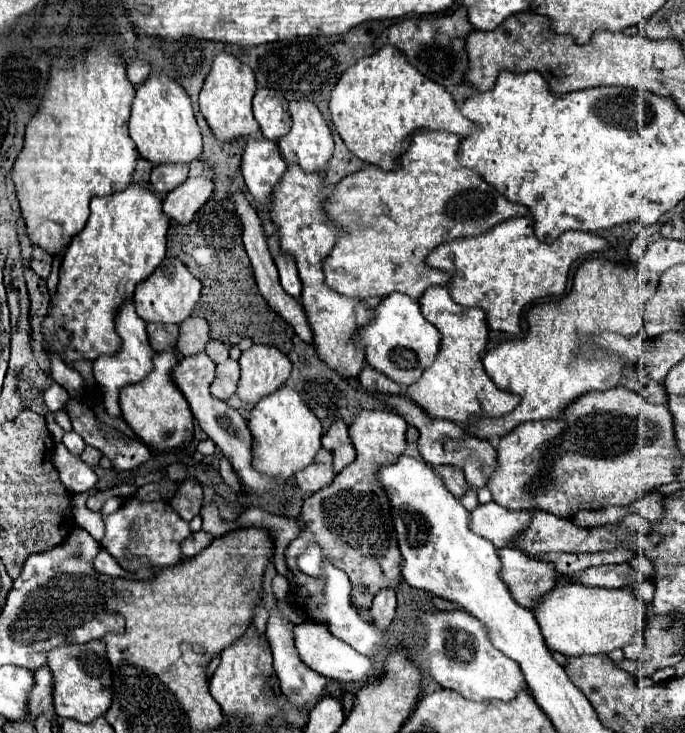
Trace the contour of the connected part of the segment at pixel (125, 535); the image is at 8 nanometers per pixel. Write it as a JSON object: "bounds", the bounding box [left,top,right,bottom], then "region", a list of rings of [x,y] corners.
{"bounds":[100,498,192,570],"region":[[[130,498],[114,514],[104,516],[104,524],[106,534],[100,546],[114,558],[122,560],[122,566],[130,570],[138,568],[138,562],[124,560],[124,550],[130,550],[132,554],[144,554],[150,558],[150,564],[154,568],[164,568],[180,562],[180,542],[192,534],[188,522],[182,520],[168,502],[140,502],[136,498]]]}

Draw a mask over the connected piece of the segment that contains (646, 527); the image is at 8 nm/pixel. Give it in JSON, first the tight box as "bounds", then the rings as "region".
{"bounds":[622,514,652,534],"region":[[[630,514],[622,520],[622,526],[626,526],[626,530],[634,530],[634,532],[642,532],[642,534],[650,534],[652,524],[646,522],[642,516],[638,514]]]}

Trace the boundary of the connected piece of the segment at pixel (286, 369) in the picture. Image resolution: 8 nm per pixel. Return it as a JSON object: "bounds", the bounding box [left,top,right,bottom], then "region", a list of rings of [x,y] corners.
{"bounds":[236,344,292,404],"region":[[[254,344],[242,352],[238,364],[242,376],[236,394],[250,404],[256,404],[260,398],[284,386],[292,372],[292,362],[274,346],[264,344]]]}

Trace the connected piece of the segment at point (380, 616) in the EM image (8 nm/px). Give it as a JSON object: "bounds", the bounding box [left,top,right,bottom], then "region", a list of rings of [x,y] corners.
{"bounds":[372,590,396,630],"region":[[[380,590],[372,602],[372,620],[380,630],[390,628],[394,616],[396,616],[396,592],[394,590]]]}

